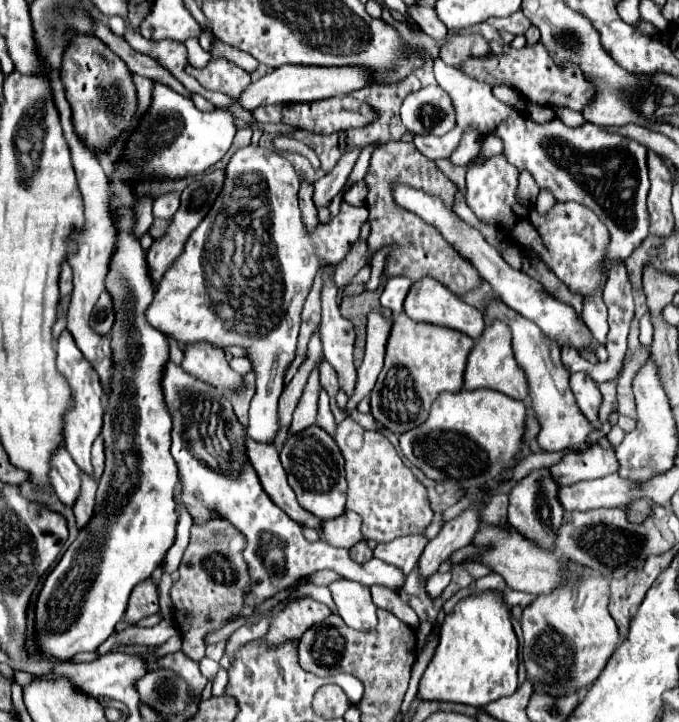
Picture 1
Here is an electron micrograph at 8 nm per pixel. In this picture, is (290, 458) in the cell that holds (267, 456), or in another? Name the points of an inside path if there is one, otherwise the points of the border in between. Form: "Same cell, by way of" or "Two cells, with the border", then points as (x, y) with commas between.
Two cells, with the border (280, 451), (280, 461), (287, 473), (289, 486), (293, 487), (293, 492), (295, 492), (299, 504), (306, 511)

